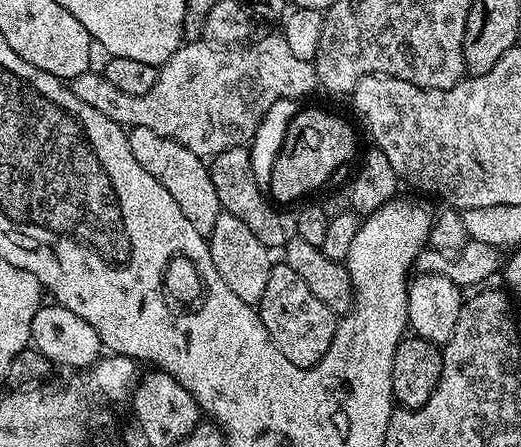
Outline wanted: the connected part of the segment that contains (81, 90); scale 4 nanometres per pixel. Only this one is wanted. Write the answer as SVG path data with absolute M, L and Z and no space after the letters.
M283 34L264 36L261 40L255 40L243 46L213 44L207 39L181 43L180 49L165 64L159 65L154 87L146 90L146 94L141 96L122 94L118 86L106 82L103 74L96 70L78 74L78 78L70 81L70 87L75 96L86 102L86 106L94 106L116 124L154 130L154 134L162 134L186 146L195 156L211 158L231 148L245 147L255 134L255 128L262 121L266 110L269 110L278 99L299 101L302 96L317 91L315 63L297 58L290 51L290 46L286 46Z

